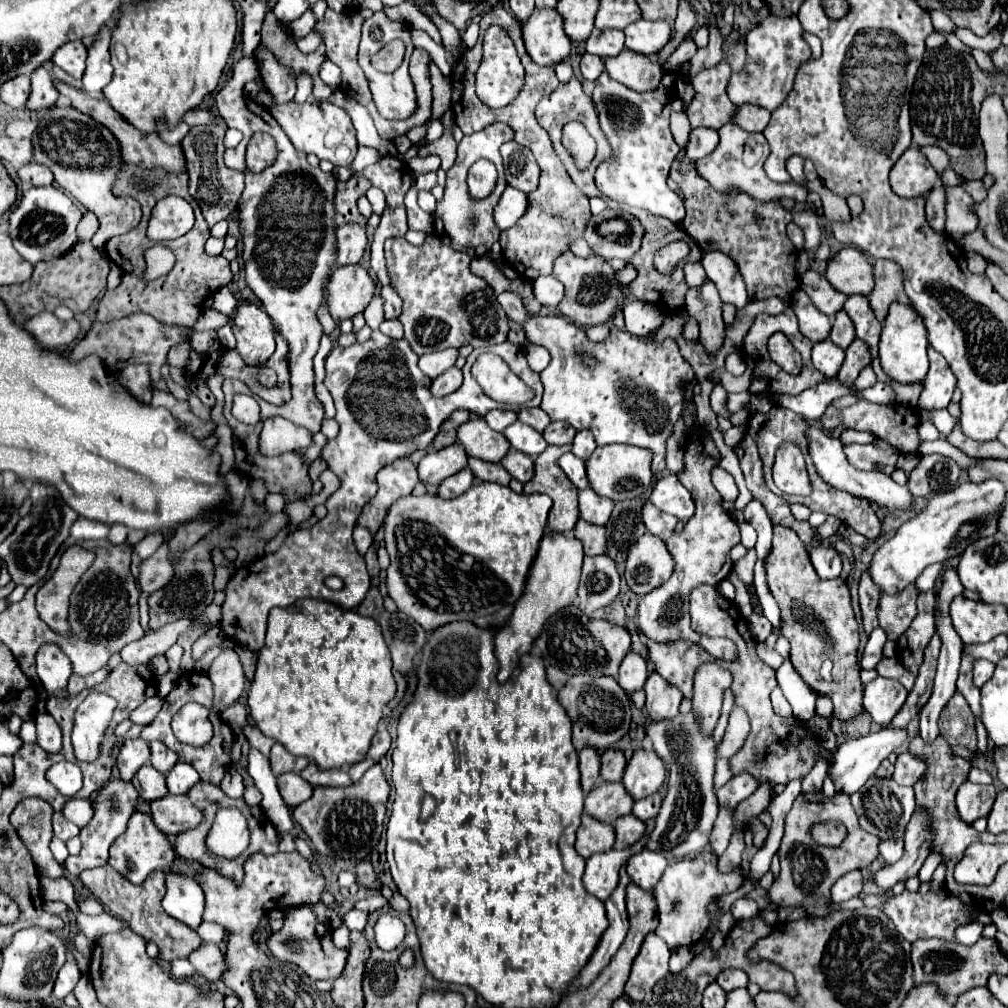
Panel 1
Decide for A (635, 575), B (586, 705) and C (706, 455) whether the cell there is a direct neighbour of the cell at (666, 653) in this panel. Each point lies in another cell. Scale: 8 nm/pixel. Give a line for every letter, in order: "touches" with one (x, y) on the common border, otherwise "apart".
A: apart
B: apart
C: touches (671, 641)

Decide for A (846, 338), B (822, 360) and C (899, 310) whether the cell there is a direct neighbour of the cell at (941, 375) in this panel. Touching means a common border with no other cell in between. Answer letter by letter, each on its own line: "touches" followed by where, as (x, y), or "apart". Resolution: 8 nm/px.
A: apart
B: apart
C: touches (928, 363)

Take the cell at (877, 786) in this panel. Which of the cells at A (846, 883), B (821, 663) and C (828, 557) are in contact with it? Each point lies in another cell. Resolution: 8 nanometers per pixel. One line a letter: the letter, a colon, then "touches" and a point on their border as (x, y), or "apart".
A: apart
B: apart
C: apart

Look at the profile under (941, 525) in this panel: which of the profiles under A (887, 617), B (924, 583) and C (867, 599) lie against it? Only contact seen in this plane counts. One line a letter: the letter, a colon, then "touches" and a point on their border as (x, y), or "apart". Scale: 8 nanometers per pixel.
A: touches (897, 593)
B: touches (926, 568)
C: touches (873, 581)

